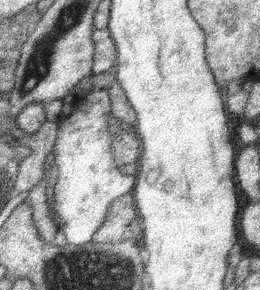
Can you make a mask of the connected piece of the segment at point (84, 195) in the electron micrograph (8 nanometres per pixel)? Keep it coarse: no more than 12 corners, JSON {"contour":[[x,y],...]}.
{"contour":[[107,74],[65,98],[53,146],[67,244],[91,242],[137,176],[113,162]]}

